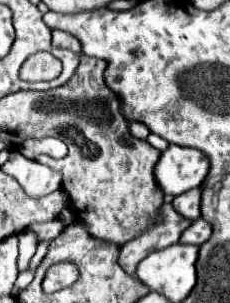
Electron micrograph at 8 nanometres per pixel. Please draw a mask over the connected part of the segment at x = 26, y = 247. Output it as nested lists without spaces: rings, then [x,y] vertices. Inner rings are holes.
[[[25,230],[19,232],[17,238],[19,238],[19,260],[17,260],[17,268],[19,268],[19,272],[25,272],[27,266],[29,266],[31,256],[37,250],[37,238],[35,238],[33,232],[25,232]]]

